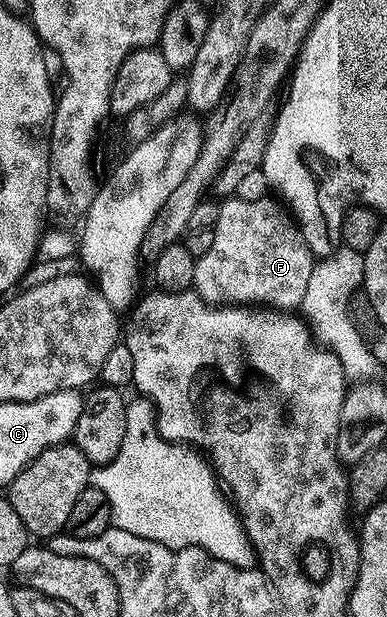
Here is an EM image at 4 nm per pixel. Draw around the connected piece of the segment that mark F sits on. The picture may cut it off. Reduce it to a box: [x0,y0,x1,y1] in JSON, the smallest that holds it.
[193,197,316,313]

